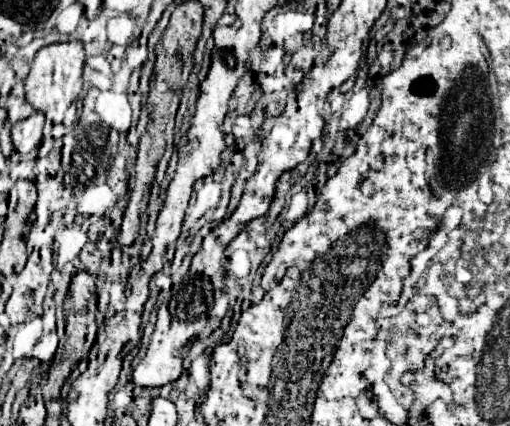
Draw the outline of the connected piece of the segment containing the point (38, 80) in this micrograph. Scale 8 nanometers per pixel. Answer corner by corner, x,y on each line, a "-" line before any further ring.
67,41
67,43
51,43
47,47
41,47
41,51
35,55
39,61
31,63
31,71
25,79
25,95
27,101
45,115
45,119
53,125
73,125
77,121
75,103
81,93
81,71
85,61
85,49
79,41

